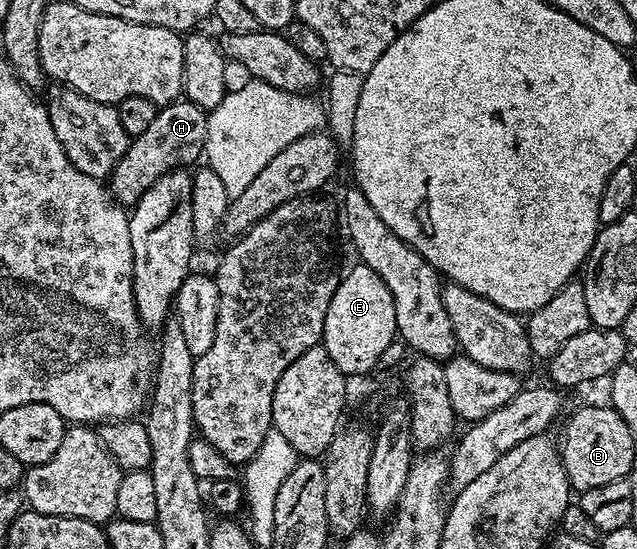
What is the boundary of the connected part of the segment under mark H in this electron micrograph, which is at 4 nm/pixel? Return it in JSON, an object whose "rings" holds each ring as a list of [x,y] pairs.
{"rings":[[[186,97],[162,104],[156,110],[153,122],[144,133],[132,138],[125,156],[111,172],[109,190],[114,198],[125,207],[133,207],[158,179],[170,171],[190,168],[190,163],[198,164],[207,146],[207,117],[208,112]]]}

